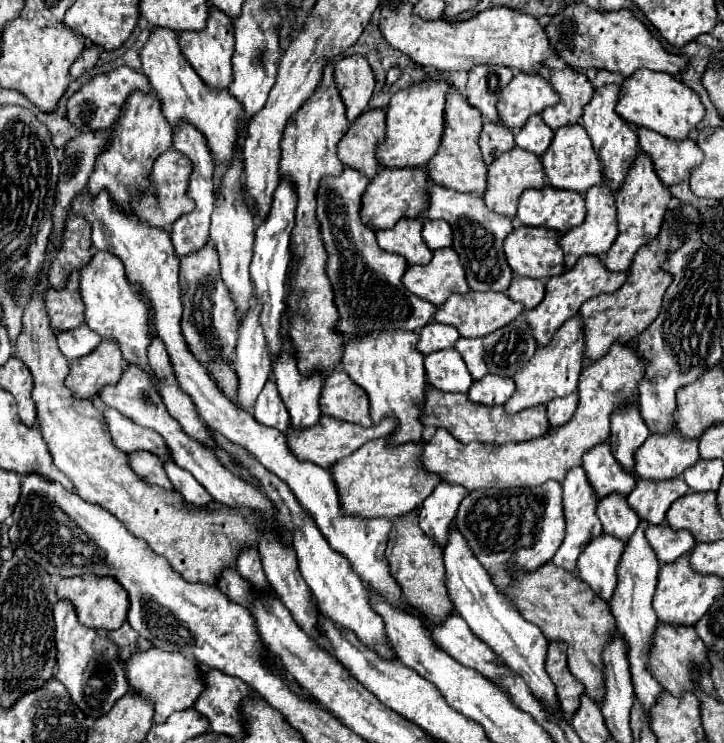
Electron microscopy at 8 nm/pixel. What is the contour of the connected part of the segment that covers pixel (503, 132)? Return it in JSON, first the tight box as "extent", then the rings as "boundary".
{"extent":[480,121,514,165],"boundary":[[[484,121],[482,133],[480,133],[480,147],[482,147],[482,157],[484,157],[484,161],[488,165],[498,155],[512,149],[512,145],[514,145],[514,135],[512,135],[512,131],[508,127]]]}

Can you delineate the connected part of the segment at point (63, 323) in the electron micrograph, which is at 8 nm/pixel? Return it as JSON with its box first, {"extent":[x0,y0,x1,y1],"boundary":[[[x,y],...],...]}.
{"extent":[44,271,84,331],"boundary":[[[72,271],[62,291],[48,289],[44,293],[44,305],[50,317],[50,327],[56,331],[68,331],[84,323],[84,305],[78,289],[78,271]]]}

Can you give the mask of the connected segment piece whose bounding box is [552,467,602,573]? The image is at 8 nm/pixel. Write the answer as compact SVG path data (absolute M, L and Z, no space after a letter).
M574 467L572 471L568 471L564 483L562 483L562 507L564 507L564 519L566 519L566 535L562 539L560 549L556 551L552 563L556 567L562 567L566 571L576 571L578 567L578 557L580 553L586 549L586 545L596 539L602 533L600 527L600 519L596 515L596 495L592 495L592 489L588 487L588 479L584 479L584 471L580 471L580 467Z

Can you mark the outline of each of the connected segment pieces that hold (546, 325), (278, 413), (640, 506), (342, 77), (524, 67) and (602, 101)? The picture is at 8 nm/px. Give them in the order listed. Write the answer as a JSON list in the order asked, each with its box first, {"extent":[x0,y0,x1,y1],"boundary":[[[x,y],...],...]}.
[{"extent":[526,255,628,347],"boundary":[[[582,255],[572,269],[568,269],[560,277],[548,279],[548,283],[546,283],[546,299],[538,307],[534,307],[532,311],[526,313],[526,319],[528,319],[528,323],[532,323],[532,329],[534,329],[534,335],[536,335],[536,341],[540,343],[540,347],[550,343],[556,329],[560,329],[566,319],[576,315],[580,311],[580,305],[586,299],[596,297],[600,293],[612,293],[618,287],[622,287],[626,279],[628,279],[626,271],[614,273],[614,271],[606,269],[602,259],[596,257],[596,255]]]},{"extent":[254,379,290,433],"boundary":[[[270,379],[262,393],[258,395],[258,401],[254,405],[254,419],[262,425],[268,427],[276,427],[280,433],[288,433],[290,429],[290,419],[288,419],[288,411],[276,391],[276,383]]]},{"extent":[628,479,688,525],"boundary":[[[638,479],[634,491],[628,495],[628,505],[650,525],[662,525],[670,505],[686,493],[688,485],[682,479],[672,479],[672,483],[644,483],[644,479]]]},{"extent":[334,55,374,121],"boundary":[[[362,55],[338,59],[334,63],[334,83],[346,105],[348,121],[354,121],[374,91],[374,75],[368,61]]]},{"extent":[380,3,556,73],"boundary":[[[400,3],[398,9],[384,5],[380,11],[380,31],[394,49],[406,53],[418,65],[432,65],[442,73],[470,71],[476,65],[502,65],[514,73],[540,73],[544,61],[556,57],[556,49],[552,49],[546,29],[538,19],[508,7],[492,7],[468,21],[448,23],[446,19],[420,19],[412,13],[410,3]]]},{"extent":[582,83,638,191],"boundary":[[[616,83],[598,87],[594,91],[592,101],[584,107],[584,115],[582,115],[582,125],[588,131],[588,135],[594,143],[594,149],[600,155],[600,161],[602,161],[604,171],[606,171],[606,179],[610,183],[610,189],[614,189],[614,191],[622,185],[622,181],[626,177],[626,171],[628,171],[628,167],[632,165],[632,161],[638,153],[638,133],[636,133],[636,129],[614,111],[616,103],[618,103],[618,91],[620,91],[620,85],[616,85]]]}]

